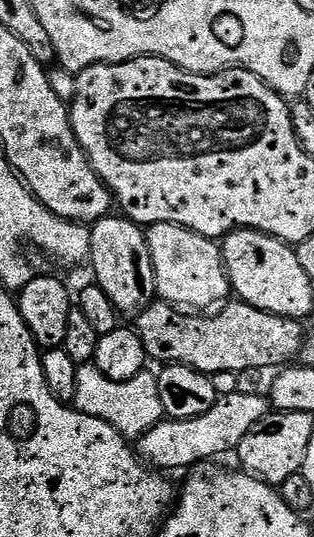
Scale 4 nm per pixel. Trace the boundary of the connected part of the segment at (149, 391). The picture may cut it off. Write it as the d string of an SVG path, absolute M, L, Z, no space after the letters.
M89 363L79 366L76 374L78 375L78 387L74 402L75 412L102 419L129 439L138 439L157 423L165 420L155 372L145 371L129 381L115 381L106 379L106 375L102 375L102 371L98 371L95 364Z

